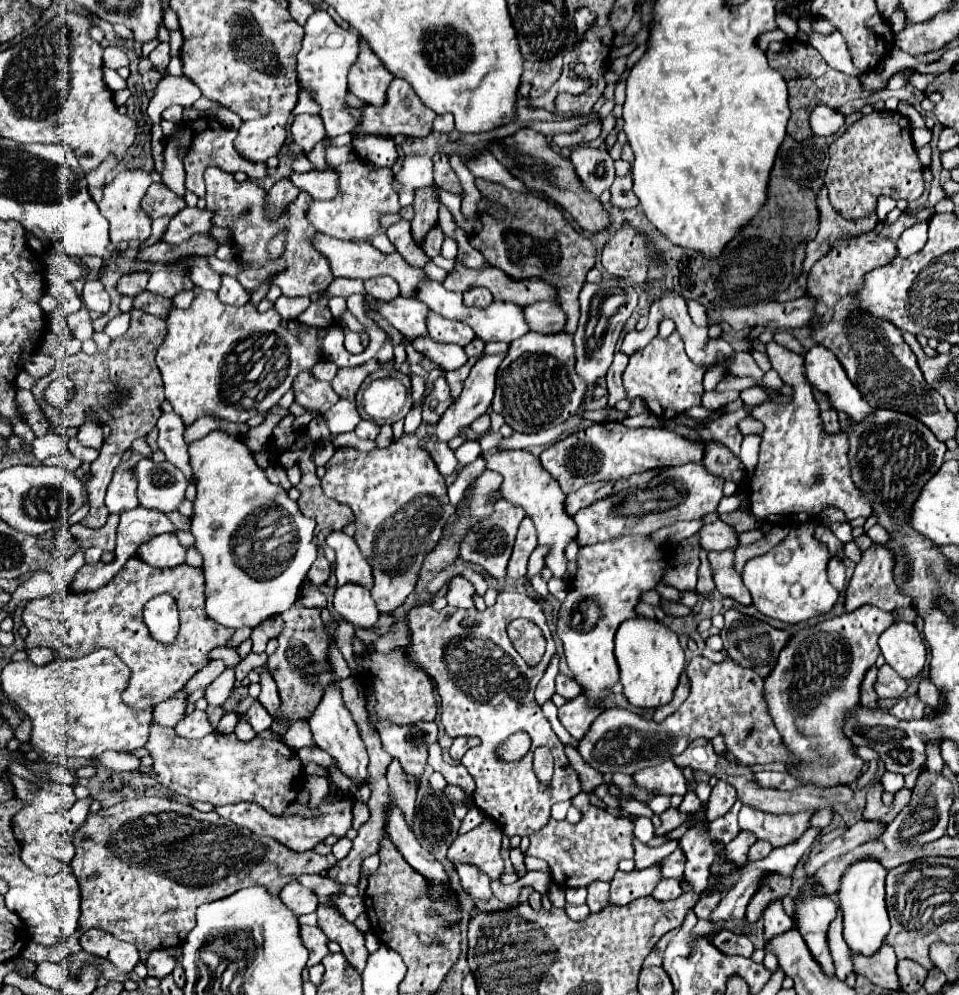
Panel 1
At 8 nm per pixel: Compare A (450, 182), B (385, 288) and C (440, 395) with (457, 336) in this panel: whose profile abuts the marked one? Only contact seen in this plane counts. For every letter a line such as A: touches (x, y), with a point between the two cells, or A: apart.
A: apart
B: apart
C: apart

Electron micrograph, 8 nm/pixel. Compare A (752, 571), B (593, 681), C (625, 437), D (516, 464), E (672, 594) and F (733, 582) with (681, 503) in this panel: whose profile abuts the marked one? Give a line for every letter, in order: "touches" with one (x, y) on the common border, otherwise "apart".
A: apart
B: touches (615, 538)
C: touches (681, 464)
D: touches (576, 526)
E: apart
F: apart

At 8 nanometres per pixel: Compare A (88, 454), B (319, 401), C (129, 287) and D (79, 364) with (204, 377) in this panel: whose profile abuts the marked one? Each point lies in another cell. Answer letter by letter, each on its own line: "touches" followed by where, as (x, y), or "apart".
A: apart
B: touches (298, 375)
C: apart
D: touches (156, 363)

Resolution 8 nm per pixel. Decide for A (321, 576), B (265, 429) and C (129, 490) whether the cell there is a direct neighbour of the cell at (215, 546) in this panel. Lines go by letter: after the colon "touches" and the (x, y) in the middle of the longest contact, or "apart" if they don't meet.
A: touches (313, 562)
B: touches (248, 447)
C: apart

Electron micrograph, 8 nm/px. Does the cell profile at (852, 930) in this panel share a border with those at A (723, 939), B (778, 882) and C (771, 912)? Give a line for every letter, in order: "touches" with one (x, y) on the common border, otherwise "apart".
A: apart
B: apart
C: apart

